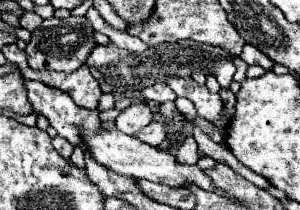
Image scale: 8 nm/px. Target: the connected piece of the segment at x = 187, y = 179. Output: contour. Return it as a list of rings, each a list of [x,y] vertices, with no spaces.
[[[111,129],[111,131],[101,131],[101,133],[87,133],[83,131],[83,139],[93,155],[93,159],[101,165],[105,165],[107,169],[113,169],[115,173],[119,175],[127,175],[127,177],[133,177],[133,179],[147,179],[147,181],[153,181],[153,183],[161,183],[161,185],[167,185],[171,189],[179,189],[179,187],[199,187],[199,189],[205,189],[205,191],[217,191],[221,193],[211,177],[199,169],[197,165],[181,165],[177,163],[175,155],[169,153],[169,151],[159,151],[155,147],[149,147],[145,143],[141,143],[137,137],[131,137],[131,135],[125,135],[117,129]]]

